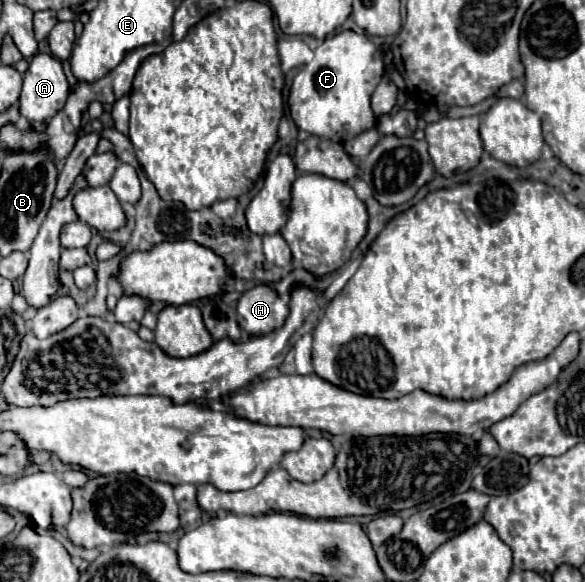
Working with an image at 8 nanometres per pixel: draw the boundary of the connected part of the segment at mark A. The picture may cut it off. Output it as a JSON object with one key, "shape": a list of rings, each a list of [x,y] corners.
{"shape":[[[37,53],[33,57],[33,61],[29,63],[27,73],[23,75],[23,91],[21,91],[21,99],[19,99],[19,111],[21,115],[31,123],[31,125],[39,125],[39,123],[47,123],[59,109],[63,109],[65,101],[69,95],[69,81],[63,73],[63,65],[57,57],[47,55],[47,53]]]}

